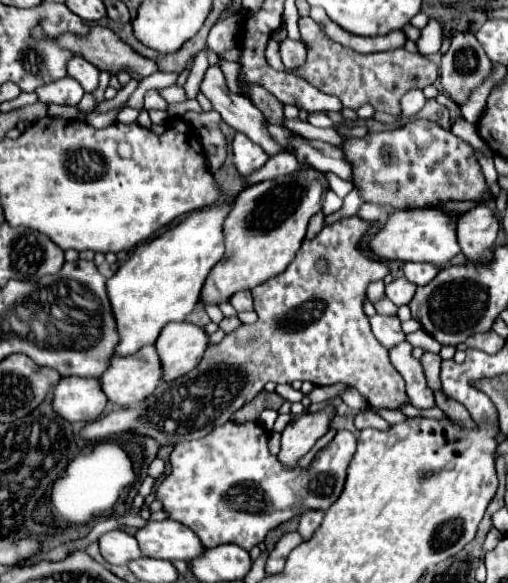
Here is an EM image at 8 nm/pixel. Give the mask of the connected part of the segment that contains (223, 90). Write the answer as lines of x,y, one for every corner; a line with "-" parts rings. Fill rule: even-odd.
218,65
206,69
204,79
200,83
200,91
206,95
206,99
212,103
212,107
222,115
222,119
230,127
248,135
268,155
282,151
282,147
266,131
266,127
264,127
266,119
264,119
262,111
258,111
248,97
242,97
228,89
224,73

